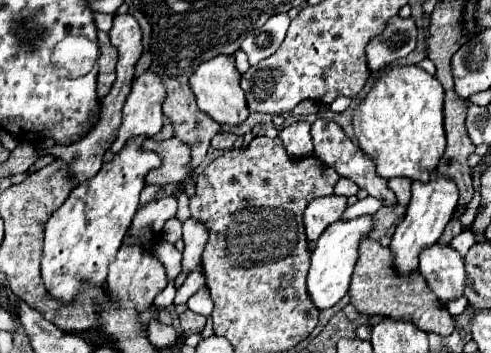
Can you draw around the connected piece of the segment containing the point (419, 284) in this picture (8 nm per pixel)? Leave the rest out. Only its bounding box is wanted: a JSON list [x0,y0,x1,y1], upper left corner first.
[350,239,456,337]

